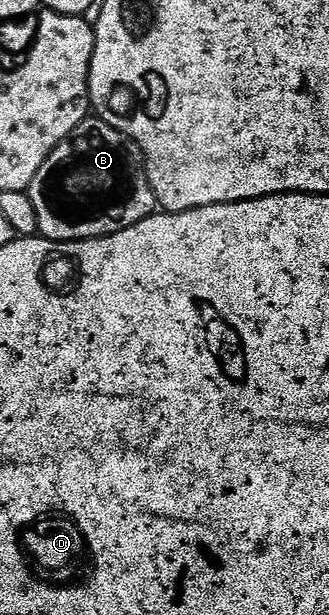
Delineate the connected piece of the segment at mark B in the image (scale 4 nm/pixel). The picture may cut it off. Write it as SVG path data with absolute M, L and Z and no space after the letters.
M96 116L86 118L76 136L53 149L27 193L35 204L35 216L39 216L38 235L66 244L123 232L158 209L140 148Z

